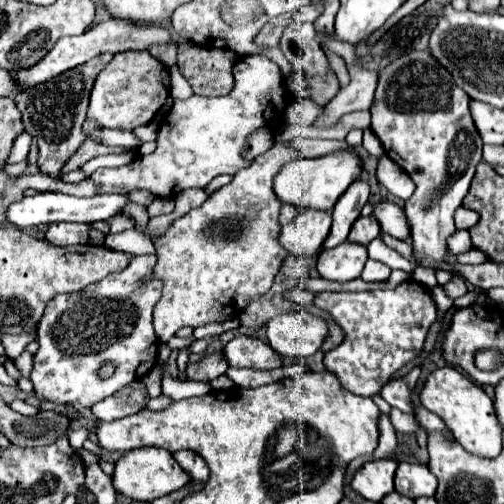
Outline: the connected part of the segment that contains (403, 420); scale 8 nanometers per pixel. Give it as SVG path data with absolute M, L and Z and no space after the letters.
M391 408L389 418L391 418L393 428L395 428L397 432L401 432L401 434L413 434L413 432L417 430L417 426L419 426L417 420L415 420L415 416L403 414L403 412L399 412L397 408Z

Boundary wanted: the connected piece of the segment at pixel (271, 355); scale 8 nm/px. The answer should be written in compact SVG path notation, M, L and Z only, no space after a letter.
M237 336L227 342L223 348L223 356L229 366L235 368L257 368L257 370L273 370L283 364L281 356L269 348L259 338L253 336Z

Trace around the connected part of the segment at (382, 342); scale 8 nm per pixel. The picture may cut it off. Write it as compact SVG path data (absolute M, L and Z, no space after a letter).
M405 280L391 290L321 292L313 304L329 312L345 330L345 340L325 354L325 368L337 376L345 390L359 396L379 394L389 378L421 352L437 312L431 292L415 280Z

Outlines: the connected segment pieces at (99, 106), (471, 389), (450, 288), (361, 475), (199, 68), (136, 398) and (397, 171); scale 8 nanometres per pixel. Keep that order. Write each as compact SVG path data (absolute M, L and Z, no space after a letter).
M147 50L117 52L93 84L87 120L95 120L105 128L133 130L155 118L165 98L169 96L169 88L169 70L165 68L165 64L161 66L161 62Z
M443 366L437 368L435 372L429 374L423 390L421 390L421 404L435 412L447 428L453 432L455 440L463 444L465 450L471 454L477 454L481 458L497 458L501 452L501 426L497 422L495 410L493 410L493 400L465 374L461 374L453 366Z
M455 276L449 284L445 284L443 288L445 288L445 294L447 294L449 298L459 298L459 296L467 294L467 290L465 290L465 282L463 282L461 278L457 278L457 276Z
M371 460L365 462L353 476L353 490L371 502L381 502L383 496L395 490L393 478L395 478L397 462L395 460Z
M179 42L177 66L195 94L223 96L233 88L231 68L235 52L221 48L201 48L191 42Z
M141 380L121 388L121 392L115 392L113 396L97 402L93 408L91 408L91 414L97 418L97 420L105 420L105 422L113 422L113 420L119 420L119 418L125 418L125 416L131 416L139 410L143 410L149 402L149 394L147 394L147 388Z
M385 154L379 158L379 166L377 166L377 180L379 184L383 184L393 196L407 200L413 194L413 180L409 180L409 176L405 176L405 172L401 170L401 166L393 164Z

